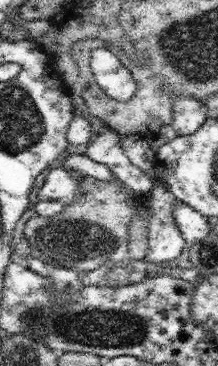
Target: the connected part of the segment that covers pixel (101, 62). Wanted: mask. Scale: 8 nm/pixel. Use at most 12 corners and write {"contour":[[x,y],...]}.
{"contour":[[110,47],[94,49],[90,67],[109,97],[135,95],[132,73]]}

